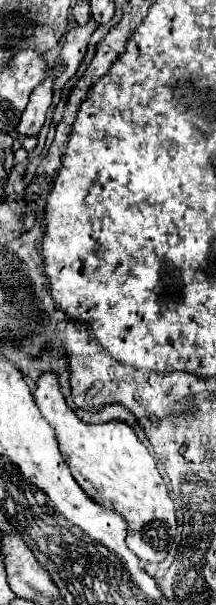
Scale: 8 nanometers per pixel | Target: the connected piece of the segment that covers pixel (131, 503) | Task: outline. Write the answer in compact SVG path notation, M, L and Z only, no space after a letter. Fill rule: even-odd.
M48 370L38 376L34 400L44 420L54 428L60 454L70 466L80 488L100 506L114 510L128 522L128 548L144 562L162 562L174 544L176 516L174 504L166 492L164 480L158 474L156 460L138 440L130 424L112 420L104 424L84 424L66 404L60 392L58 374Z

